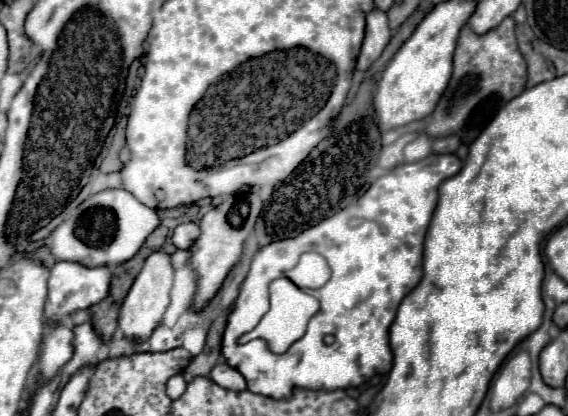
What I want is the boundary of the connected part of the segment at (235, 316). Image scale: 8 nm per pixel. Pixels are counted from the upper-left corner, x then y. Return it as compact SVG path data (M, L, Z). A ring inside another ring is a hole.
M432 154L414 164L400 164L380 176L350 208L308 228L302 236L276 240L256 252L250 272L240 286L234 310L228 316L222 340L226 362L242 372L250 392L270 398L290 398L296 388L354 388L376 374L390 372L392 352L388 328L402 298L422 278L424 238L438 202L438 186L460 168L462 162L456 154ZM304 252L326 256L332 272L322 288L310 290L320 300L320 310L308 322L306 334L284 354L274 354L266 344L238 344L238 338L254 330L268 312L270 282L284 276L284 270L294 268Z

